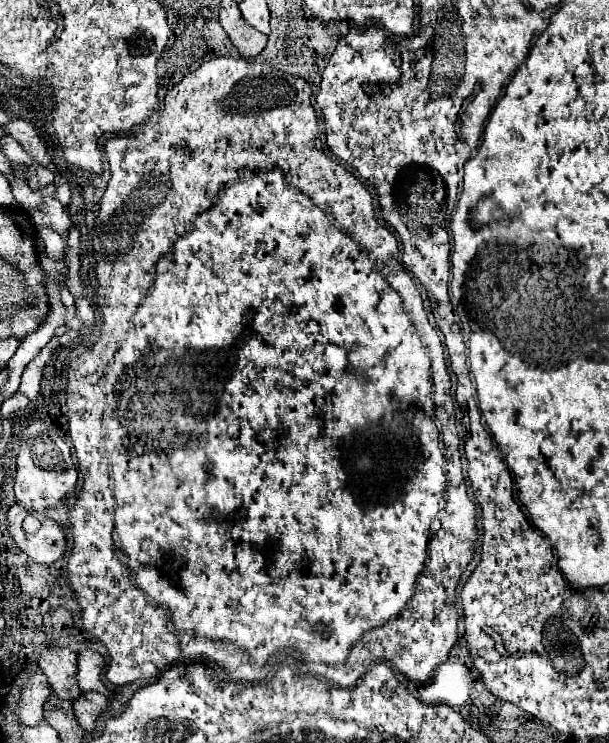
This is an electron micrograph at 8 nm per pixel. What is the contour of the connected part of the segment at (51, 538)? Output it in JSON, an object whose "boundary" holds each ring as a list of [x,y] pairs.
{"boundary":[[[14,503],[10,509],[8,509],[8,523],[10,523],[10,533],[12,537],[16,539],[18,547],[30,557],[34,559],[36,563],[46,563],[46,565],[52,565],[56,563],[58,559],[64,557],[64,551],[66,551],[66,535],[64,535],[64,529],[44,517],[44,515],[38,515],[40,519],[40,529],[36,533],[26,533],[22,529],[22,521],[26,519],[28,511]]]}

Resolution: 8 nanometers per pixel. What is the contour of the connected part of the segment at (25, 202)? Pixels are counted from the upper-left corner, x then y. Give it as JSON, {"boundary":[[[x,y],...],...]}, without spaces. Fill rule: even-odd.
{"boundary":[[[18,177],[12,181],[12,193],[14,193],[14,199],[28,211],[28,209],[34,209],[34,207],[40,207],[44,203],[44,197],[54,197],[56,193],[56,185],[50,183],[46,185],[44,189],[40,191],[32,191],[24,181],[20,181]]]}

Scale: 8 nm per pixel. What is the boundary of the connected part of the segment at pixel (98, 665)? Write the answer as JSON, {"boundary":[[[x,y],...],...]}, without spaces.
{"boundary":[[[82,651],[78,655],[78,687],[86,693],[86,691],[96,691],[96,693],[104,693],[108,695],[108,687],[104,685],[102,679],[102,671],[104,671],[104,657],[98,651]]]}

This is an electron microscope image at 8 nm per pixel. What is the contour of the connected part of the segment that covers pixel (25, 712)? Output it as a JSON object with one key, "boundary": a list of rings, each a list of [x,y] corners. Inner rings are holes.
{"boundary":[[[38,673],[28,679],[28,683],[22,687],[22,699],[18,705],[20,719],[30,719],[30,727],[40,725],[44,721],[42,707],[48,701],[52,689],[46,681],[44,673]]]}

